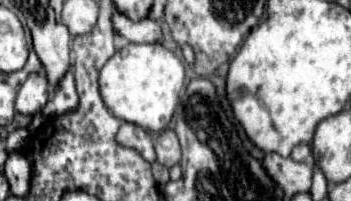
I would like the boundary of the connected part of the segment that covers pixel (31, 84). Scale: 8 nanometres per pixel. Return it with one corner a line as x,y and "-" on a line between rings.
30,74
18,90
16,110
24,116
38,114
48,102
48,80
44,74

